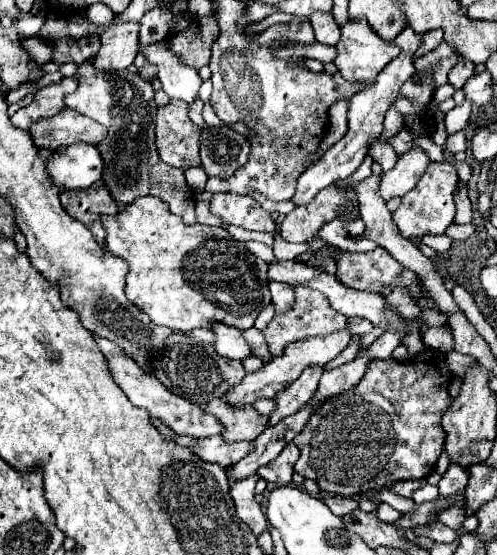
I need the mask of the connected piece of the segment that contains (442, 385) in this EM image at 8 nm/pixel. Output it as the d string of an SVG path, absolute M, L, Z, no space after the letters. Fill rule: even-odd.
M433 348L423 350L419 356L409 360L373 360L367 364L361 382L339 396L325 400L309 418L303 432L293 440L301 452L295 464L295 472L315 480L321 490L347 498L361 498L369 490L381 490L393 486L399 480L421 480L427 478L437 464L439 454L445 446L445 432L441 416L451 404L449 384L453 380L447 368L445 354Z

